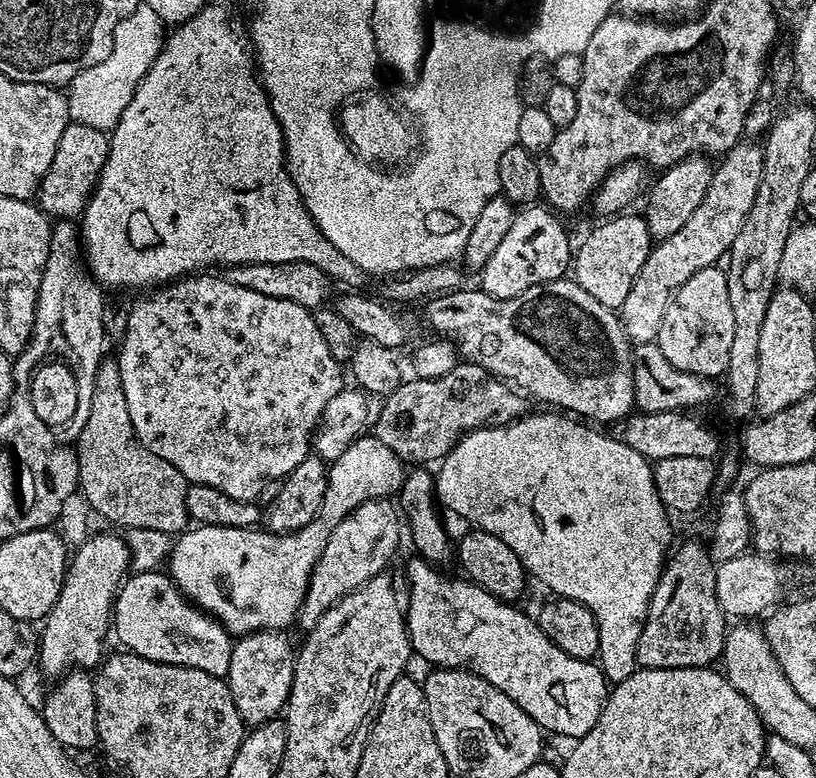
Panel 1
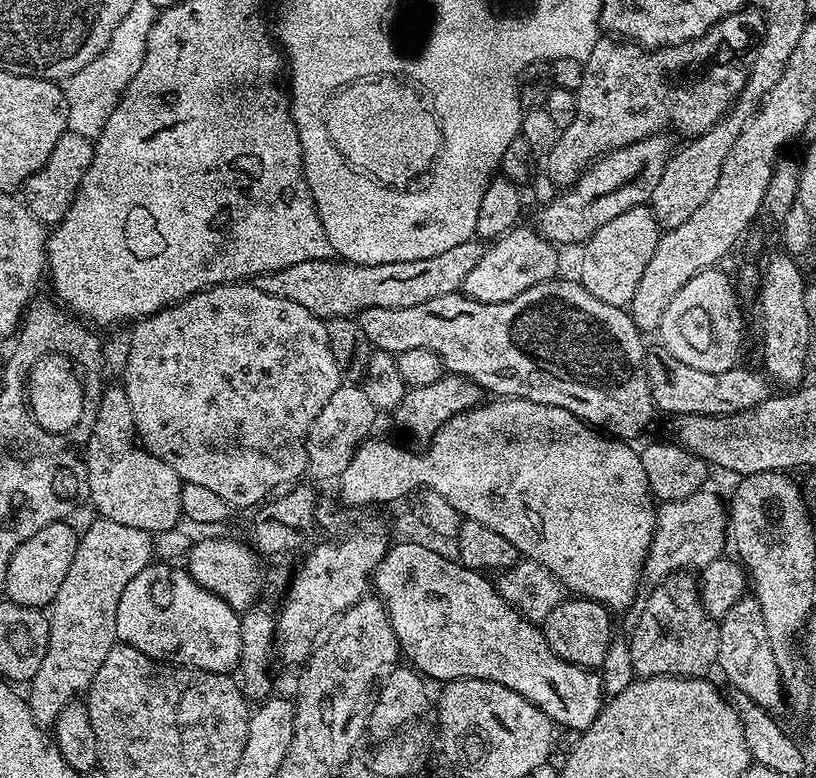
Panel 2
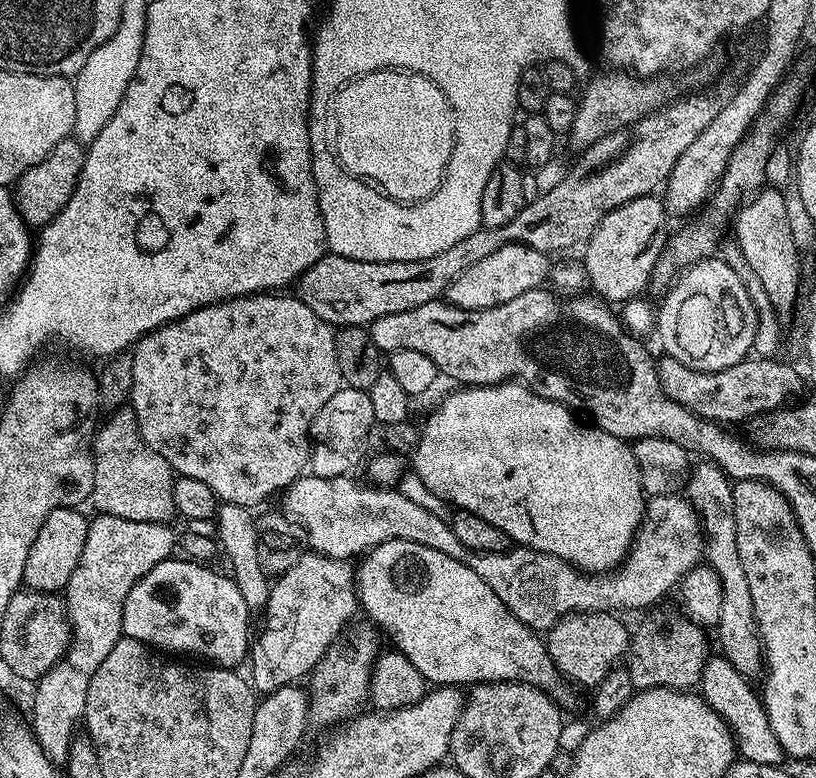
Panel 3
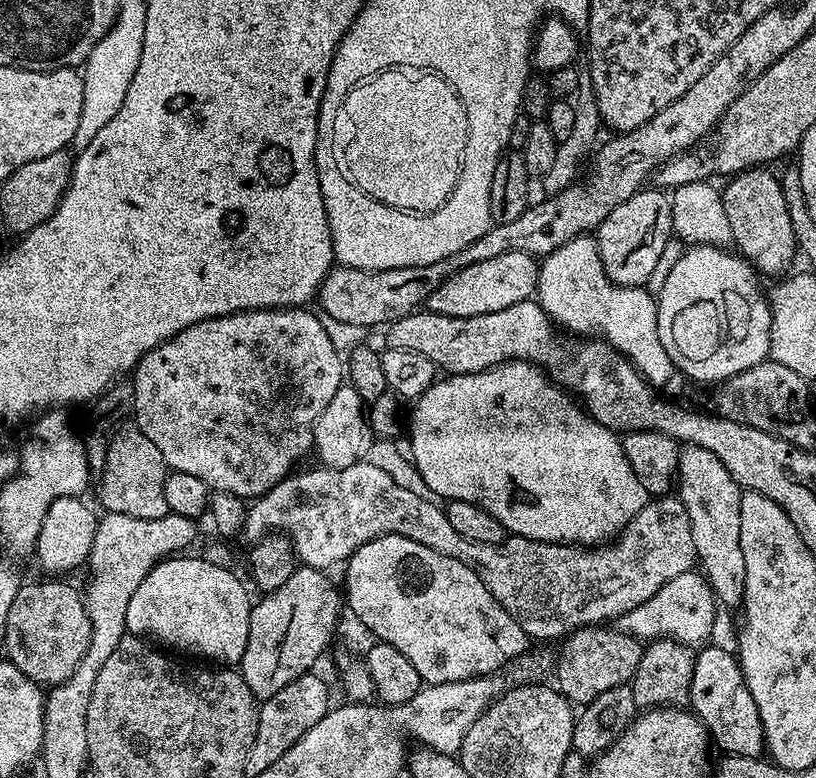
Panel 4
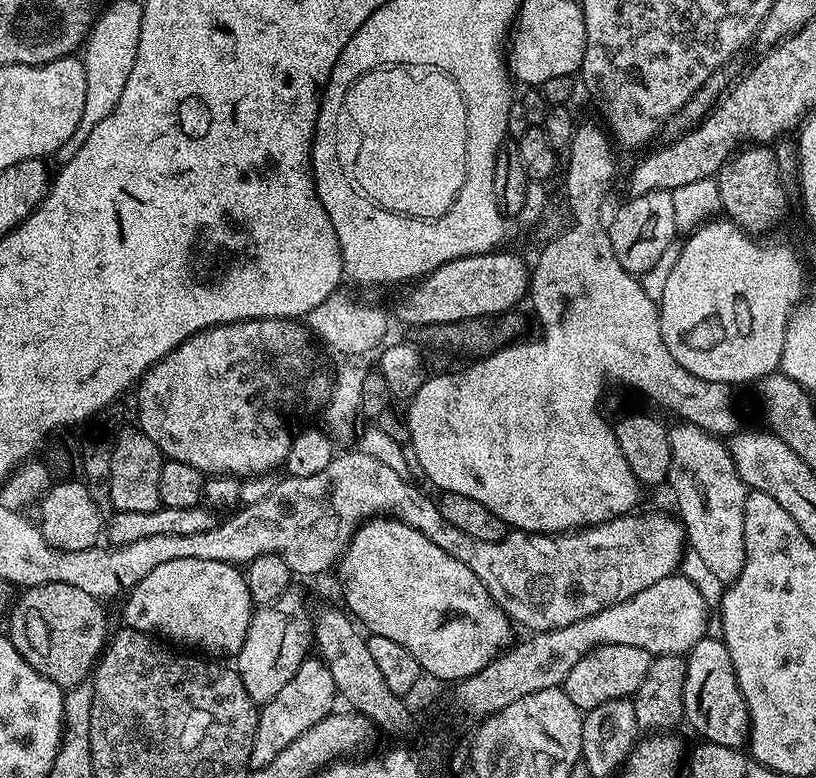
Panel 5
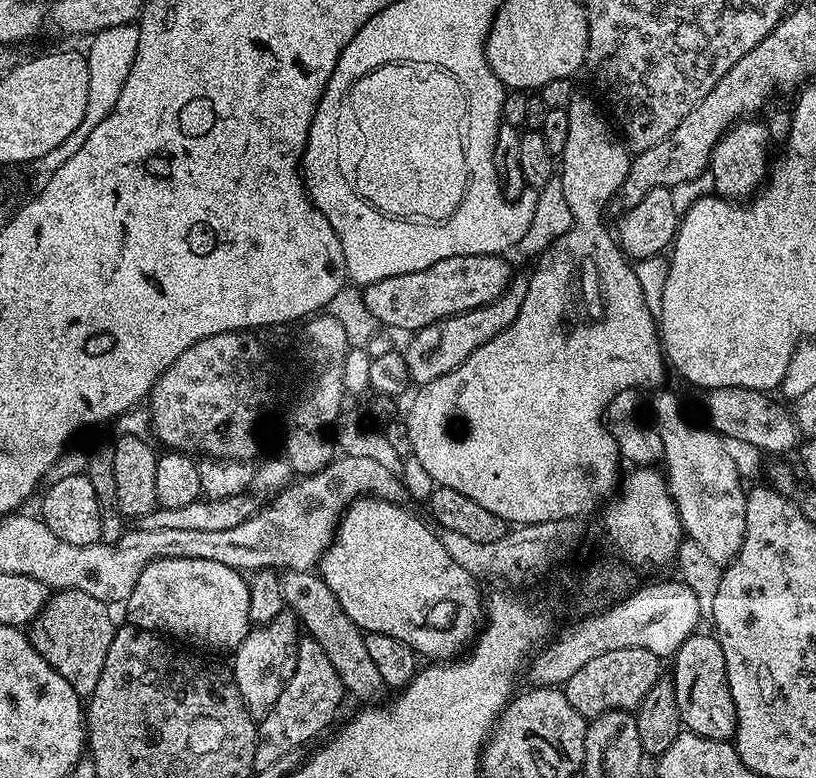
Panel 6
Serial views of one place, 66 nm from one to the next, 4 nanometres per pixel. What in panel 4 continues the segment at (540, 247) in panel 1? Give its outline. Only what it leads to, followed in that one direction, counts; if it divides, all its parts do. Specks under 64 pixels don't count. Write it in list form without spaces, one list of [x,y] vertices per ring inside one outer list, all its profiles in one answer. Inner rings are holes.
[[[525,252],[498,254],[498,258],[486,258],[486,262],[474,262],[474,266],[460,268],[448,276],[426,301],[427,311],[446,314],[450,318],[474,318],[478,314],[494,314],[514,306],[514,302],[531,300],[536,295],[536,283],[540,265],[537,257]]]

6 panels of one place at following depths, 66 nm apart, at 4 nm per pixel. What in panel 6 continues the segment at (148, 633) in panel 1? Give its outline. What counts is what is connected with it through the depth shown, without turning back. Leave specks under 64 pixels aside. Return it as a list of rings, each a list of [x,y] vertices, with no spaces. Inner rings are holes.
[[[162,558],[150,562],[142,574],[138,574],[138,582],[126,602],[127,608],[127,623],[135,624],[137,628],[146,628],[177,641],[193,640],[197,649],[213,648],[216,652],[231,653],[244,641],[250,627],[247,579],[237,569],[222,566],[222,562],[202,562],[202,558]]]

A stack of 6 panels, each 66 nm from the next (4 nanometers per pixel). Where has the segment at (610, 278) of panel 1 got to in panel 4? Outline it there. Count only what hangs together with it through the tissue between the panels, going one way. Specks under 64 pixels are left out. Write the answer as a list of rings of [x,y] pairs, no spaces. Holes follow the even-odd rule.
[[[648,186],[626,198],[622,206],[614,206],[614,210],[606,214],[606,218],[600,223],[594,235],[604,268],[615,284],[627,288],[647,285],[666,242],[674,236],[671,212],[671,199],[663,191]]]

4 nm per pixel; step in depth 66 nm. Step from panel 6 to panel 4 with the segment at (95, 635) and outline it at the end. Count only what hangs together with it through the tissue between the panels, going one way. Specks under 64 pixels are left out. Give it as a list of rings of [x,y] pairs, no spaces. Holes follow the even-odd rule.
[[[48,578],[45,584],[21,583],[2,638],[6,659],[41,686],[55,686],[70,678],[90,642],[90,618],[81,589],[60,580],[63,579]]]

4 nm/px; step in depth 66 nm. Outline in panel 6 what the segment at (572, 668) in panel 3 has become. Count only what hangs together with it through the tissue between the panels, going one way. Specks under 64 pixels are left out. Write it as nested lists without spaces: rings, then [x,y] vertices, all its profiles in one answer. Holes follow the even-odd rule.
[[[609,650],[598,658],[590,658],[590,662],[563,685],[562,691],[570,706],[586,718],[607,712],[632,712],[640,707],[642,698],[650,694],[650,686],[661,679],[660,664],[661,657],[650,654],[650,650]]]

